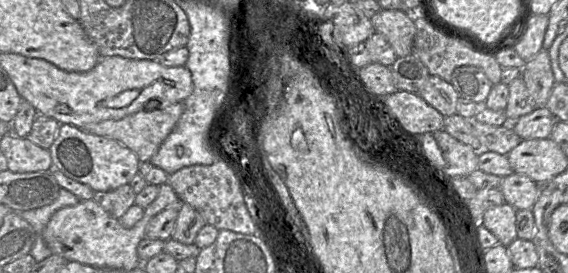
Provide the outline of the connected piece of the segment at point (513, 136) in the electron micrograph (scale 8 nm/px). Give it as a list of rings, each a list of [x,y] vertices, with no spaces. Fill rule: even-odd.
[[[472,120],[475,136],[480,142],[480,151],[507,155],[522,139],[508,125],[491,126]]]

